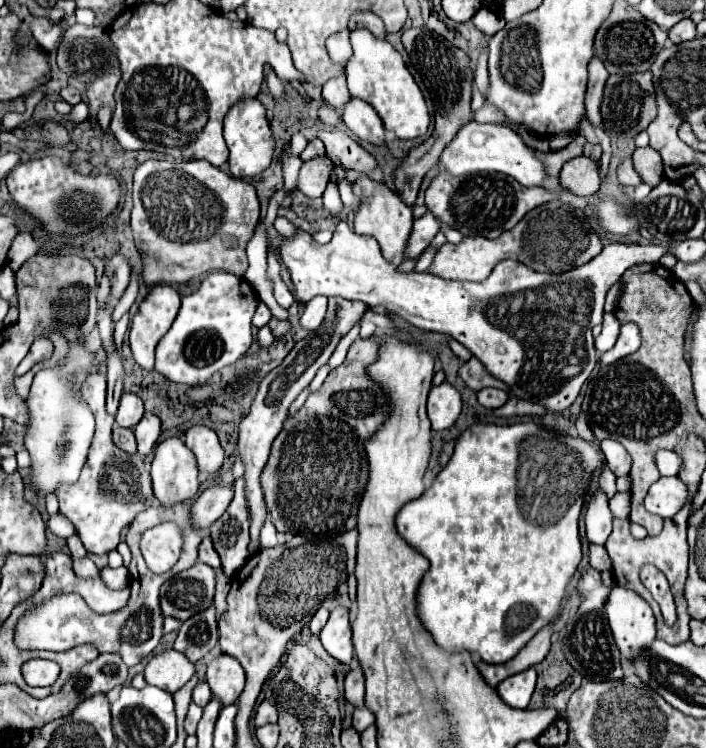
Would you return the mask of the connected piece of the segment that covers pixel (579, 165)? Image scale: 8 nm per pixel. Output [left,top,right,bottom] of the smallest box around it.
[559,156,599,196]

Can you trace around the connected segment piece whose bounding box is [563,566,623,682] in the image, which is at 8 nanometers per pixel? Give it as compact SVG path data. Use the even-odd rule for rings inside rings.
M587 566L587 570L583 572L577 588L583 594L583 604L579 606L575 618L571 618L567 622L567 634L563 636L565 660L587 680L593 680L593 682L619 680L623 676L621 662L619 662L619 650L617 650L617 644L609 630L609 624L605 618L605 608L603 608L609 588L601 584L599 572L591 566Z

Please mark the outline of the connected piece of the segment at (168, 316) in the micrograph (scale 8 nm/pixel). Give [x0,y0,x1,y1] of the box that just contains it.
[129,284,179,370]

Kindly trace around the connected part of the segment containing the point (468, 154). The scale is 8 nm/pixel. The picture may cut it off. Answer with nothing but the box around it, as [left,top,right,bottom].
[439,120,547,186]

